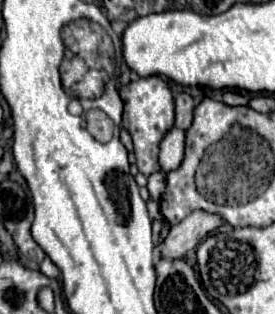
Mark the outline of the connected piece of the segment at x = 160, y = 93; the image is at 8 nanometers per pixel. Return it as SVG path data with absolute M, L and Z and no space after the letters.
M149 76L149 78L133 80L127 86L121 86L119 96L123 100L123 122L121 122L121 126L133 138L133 152L135 152L135 158L137 158L137 168L139 168L141 174L151 176L153 172L159 172L159 162L157 162L159 142L175 124L175 104L173 104L171 88L161 76Z

